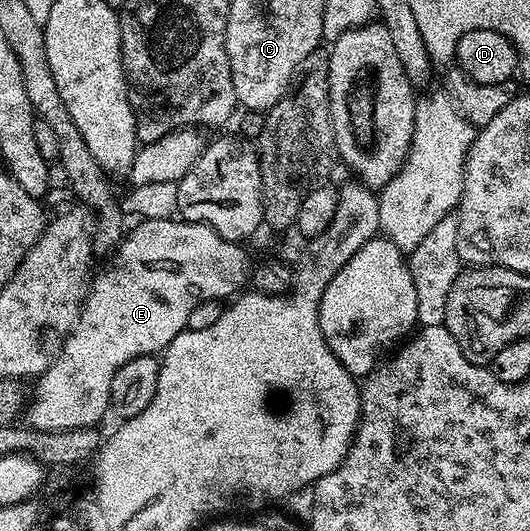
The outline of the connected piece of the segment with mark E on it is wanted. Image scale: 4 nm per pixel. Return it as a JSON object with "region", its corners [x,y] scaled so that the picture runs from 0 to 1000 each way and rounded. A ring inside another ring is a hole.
{"region":[[[275,411],[262,420],[266,426],[251,433],[247,427],[245,439],[217,465],[219,488],[211,501],[172,525],[158,574],[166,591],[181,591],[181,614],[189,614],[189,629],[181,629],[181,637],[189,637],[189,644],[196,644],[196,637],[204,637],[204,644],[219,644],[219,652],[226,652],[226,682],[232,685],[262,667],[294,670],[315,659],[328,633],[351,620],[358,588],[366,588],[374,571],[406,561],[428,563],[430,501],[453,501],[460,493],[460,478],[451,471],[455,465],[443,456],[428,456],[400,427],[326,411]]]}

